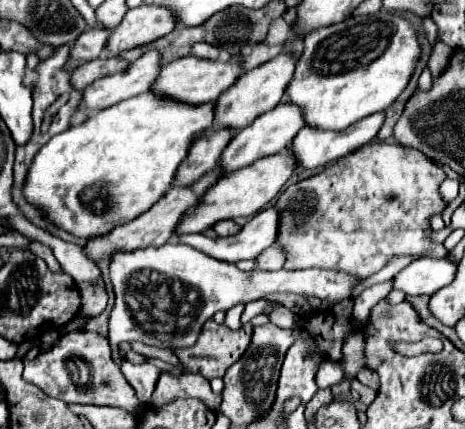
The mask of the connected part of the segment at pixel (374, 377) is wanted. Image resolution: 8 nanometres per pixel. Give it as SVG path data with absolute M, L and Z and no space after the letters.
M364 368L358 373L356 378L363 385L368 386L375 391L378 391L380 388L379 376L375 371Z

